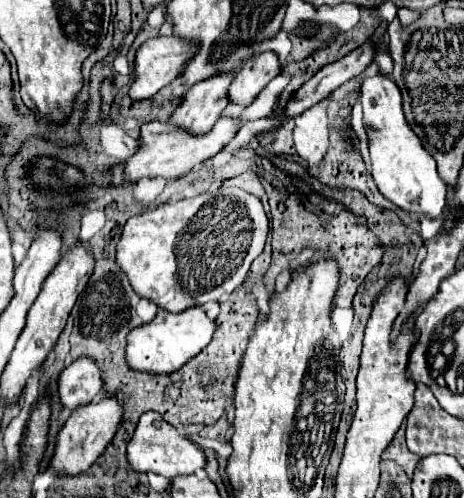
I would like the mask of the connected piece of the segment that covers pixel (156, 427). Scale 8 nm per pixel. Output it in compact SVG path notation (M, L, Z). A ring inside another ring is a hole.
M155 412L141 414L137 428L131 440L127 442L127 462L135 472L153 472L169 480L179 474L193 474L197 468L205 466L203 452L187 436L181 436L169 422L165 422Z

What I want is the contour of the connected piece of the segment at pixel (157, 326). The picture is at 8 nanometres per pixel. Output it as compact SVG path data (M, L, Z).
M189 308L179 314L161 310L151 322L133 328L127 334L125 362L131 370L137 370L137 372L171 374L211 342L213 330L215 330L215 322L207 318L207 314L201 308Z

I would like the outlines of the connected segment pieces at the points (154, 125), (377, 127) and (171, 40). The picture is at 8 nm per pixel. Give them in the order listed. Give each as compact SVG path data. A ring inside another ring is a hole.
M219 118L207 134L193 136L193 134L173 126L171 122L147 122L141 126L139 150L121 164L121 170L123 170L121 176L125 182L137 182L139 178L159 178L159 176L161 178L179 178L179 176L187 174L195 164L201 164L207 158L211 158L213 154L221 152L223 146L227 146L231 142L231 138L239 130L239 126L241 126L239 120Z
M365 76L361 84L363 126L369 136L373 180L381 194L409 214L427 214L437 218L445 208L445 182L437 174L431 154L425 152L417 134L407 126L401 106L401 90L391 76Z
M175 36L149 38L145 44L139 46L135 54L135 78L129 86L129 96L133 100L145 100L155 96L163 86L167 86L181 74L183 66L187 64L187 58L193 58L193 54L195 54L195 42L185 42Z

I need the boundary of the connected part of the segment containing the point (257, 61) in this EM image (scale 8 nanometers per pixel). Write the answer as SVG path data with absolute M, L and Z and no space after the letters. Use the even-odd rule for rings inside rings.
M261 52L249 58L233 76L233 82L229 86L229 102L249 106L279 72L281 64L273 52Z

